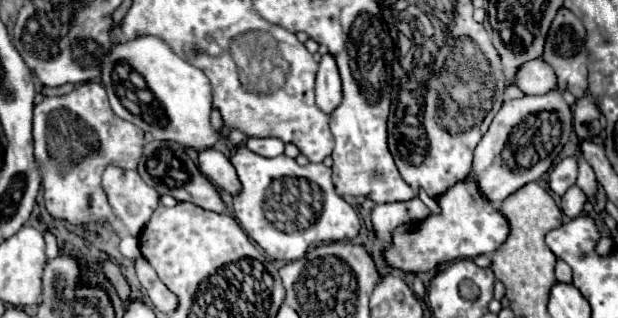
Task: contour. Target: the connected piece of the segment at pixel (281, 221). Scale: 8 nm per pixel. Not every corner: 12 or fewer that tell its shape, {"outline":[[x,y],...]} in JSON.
{"outline":[[231,162],[235,216],[269,258],[351,240],[361,226],[331,168]]}

